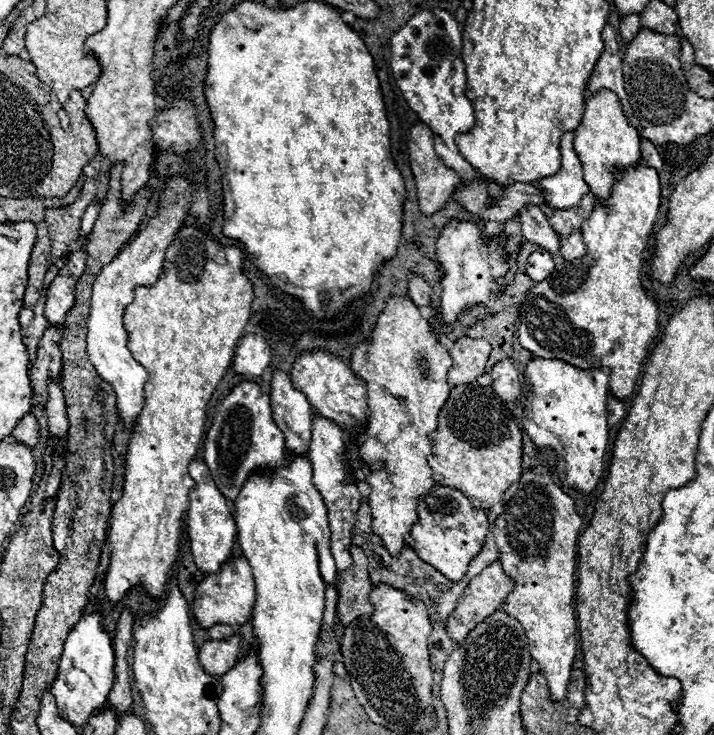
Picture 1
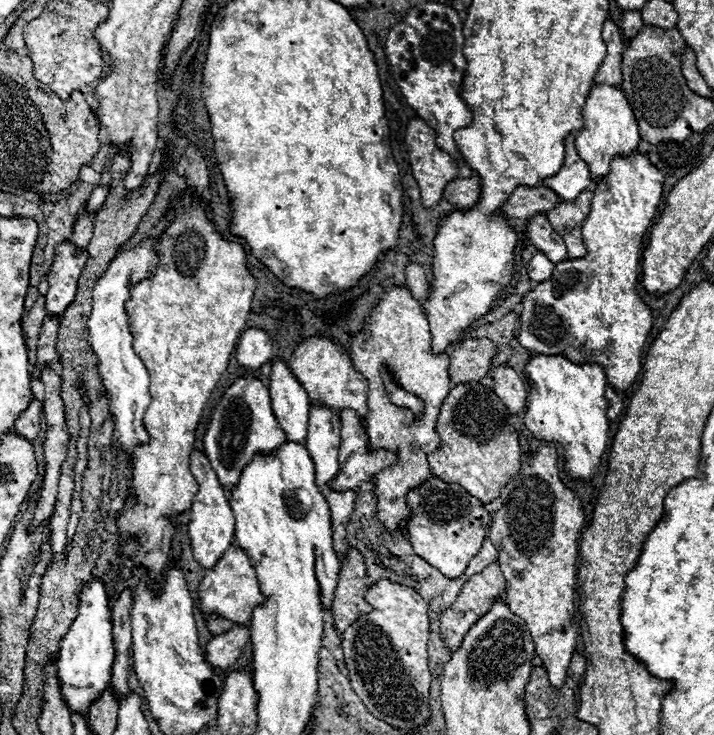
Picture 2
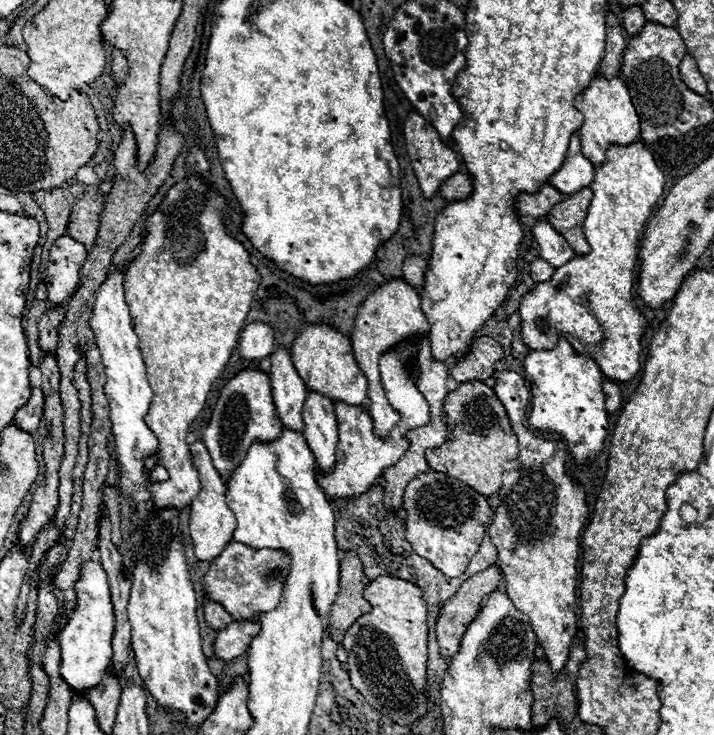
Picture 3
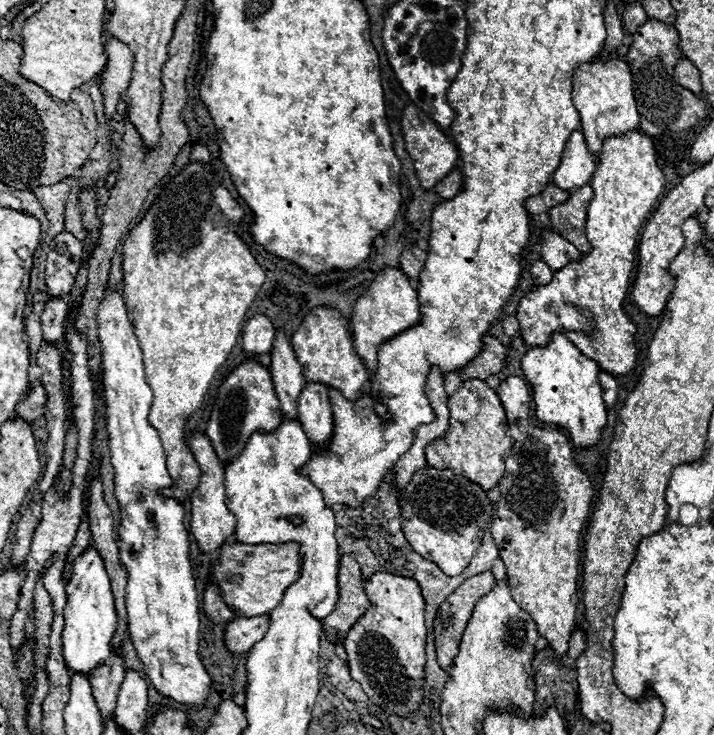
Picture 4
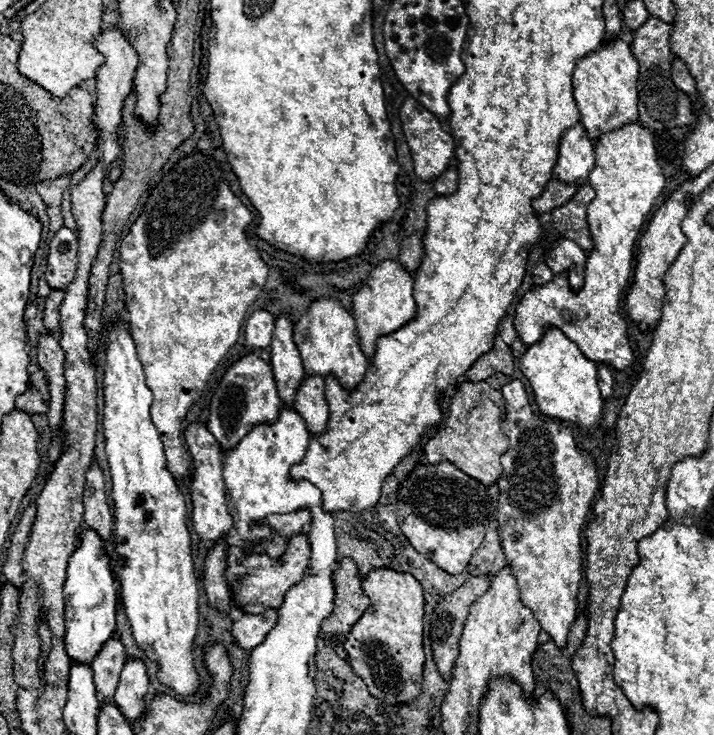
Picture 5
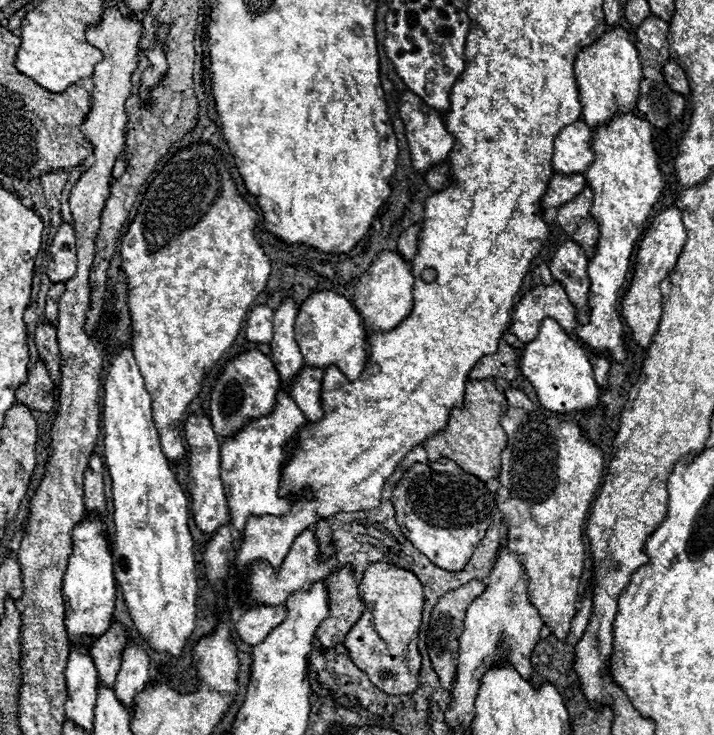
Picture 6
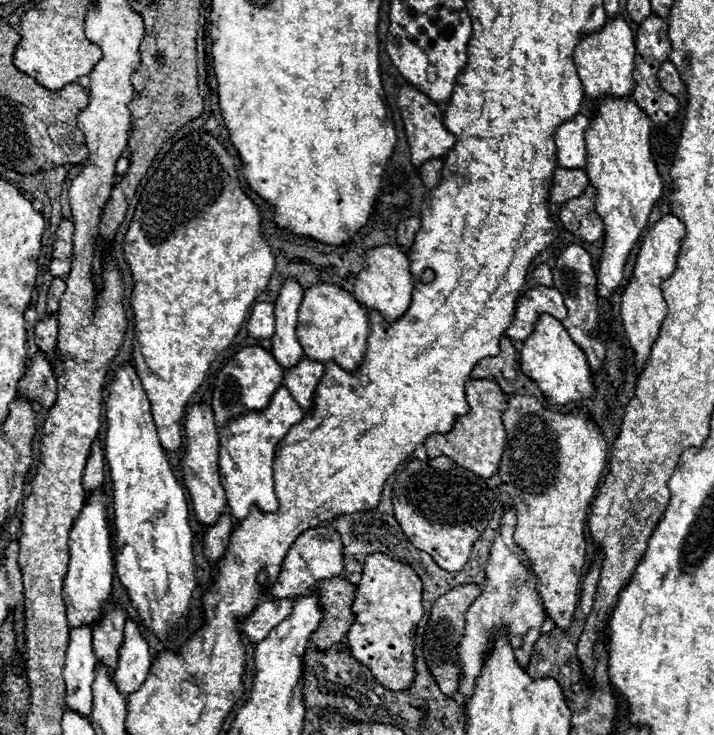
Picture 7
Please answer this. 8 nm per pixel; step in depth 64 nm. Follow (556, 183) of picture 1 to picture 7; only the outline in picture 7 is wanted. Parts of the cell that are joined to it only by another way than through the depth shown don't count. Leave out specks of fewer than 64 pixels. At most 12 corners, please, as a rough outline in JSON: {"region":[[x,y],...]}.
{"region":[[588,118],[558,126],[558,166],[584,168]]}

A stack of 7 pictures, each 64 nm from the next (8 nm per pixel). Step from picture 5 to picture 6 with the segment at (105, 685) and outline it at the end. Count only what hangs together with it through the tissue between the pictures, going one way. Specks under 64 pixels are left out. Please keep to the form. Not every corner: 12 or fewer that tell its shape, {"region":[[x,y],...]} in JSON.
{"region":[[118,620],[94,640],[98,680],[114,688],[126,648]]}

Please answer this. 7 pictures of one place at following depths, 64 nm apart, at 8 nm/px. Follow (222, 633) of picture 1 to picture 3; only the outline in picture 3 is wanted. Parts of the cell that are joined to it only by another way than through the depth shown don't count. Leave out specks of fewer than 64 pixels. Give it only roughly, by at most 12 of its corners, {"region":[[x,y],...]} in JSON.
{"region":[[204,602],[206,622],[224,630],[234,618],[220,604]]}

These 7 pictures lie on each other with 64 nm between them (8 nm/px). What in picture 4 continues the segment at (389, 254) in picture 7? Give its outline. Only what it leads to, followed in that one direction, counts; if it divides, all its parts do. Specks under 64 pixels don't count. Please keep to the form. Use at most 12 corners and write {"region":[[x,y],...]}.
{"region":[[386,266],[356,300],[354,344],[370,372],[376,352],[420,322],[410,278]]}

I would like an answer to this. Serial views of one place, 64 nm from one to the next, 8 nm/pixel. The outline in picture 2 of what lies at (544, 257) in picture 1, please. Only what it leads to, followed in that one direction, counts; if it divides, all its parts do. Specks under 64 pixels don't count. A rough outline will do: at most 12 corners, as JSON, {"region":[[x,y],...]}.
{"region":[[542,252],[528,262],[534,282],[548,280],[554,264]]}

